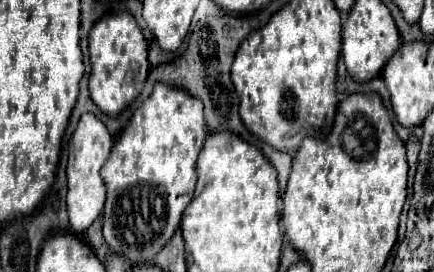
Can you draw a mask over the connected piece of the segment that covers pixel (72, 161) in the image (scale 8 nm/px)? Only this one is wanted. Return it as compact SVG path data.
M93 113L81 115L77 129L73 131L73 137L69 141L69 165L67 165L67 179L69 179L67 211L69 211L71 229L75 233L83 233L103 213L107 185L99 171L105 165L111 149L113 149L113 139L111 139L107 127Z

